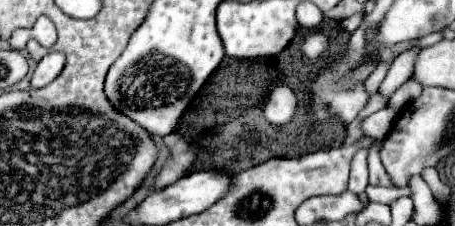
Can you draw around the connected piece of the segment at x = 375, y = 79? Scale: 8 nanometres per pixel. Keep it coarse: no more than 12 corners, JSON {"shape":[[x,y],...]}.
{"shape":[[379,62],[379,66],[367,78],[369,94],[379,90],[383,76],[387,74],[391,62]]}

